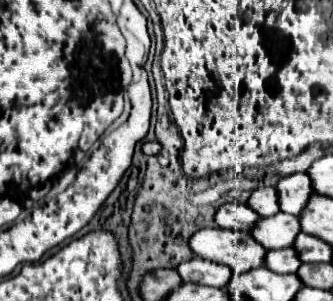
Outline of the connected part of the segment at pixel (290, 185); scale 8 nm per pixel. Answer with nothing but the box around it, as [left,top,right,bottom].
[276,172,312,216]

